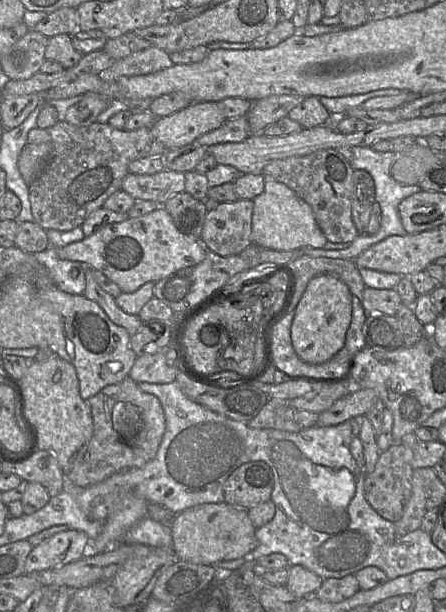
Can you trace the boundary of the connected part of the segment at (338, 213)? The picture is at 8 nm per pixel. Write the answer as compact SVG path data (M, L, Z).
M328 148L315 151L305 156L273 160L264 167L262 175L269 175L276 181L285 184L310 205L316 223L327 241L350 244L359 235L352 219L353 171L351 164L343 157L338 149Z

